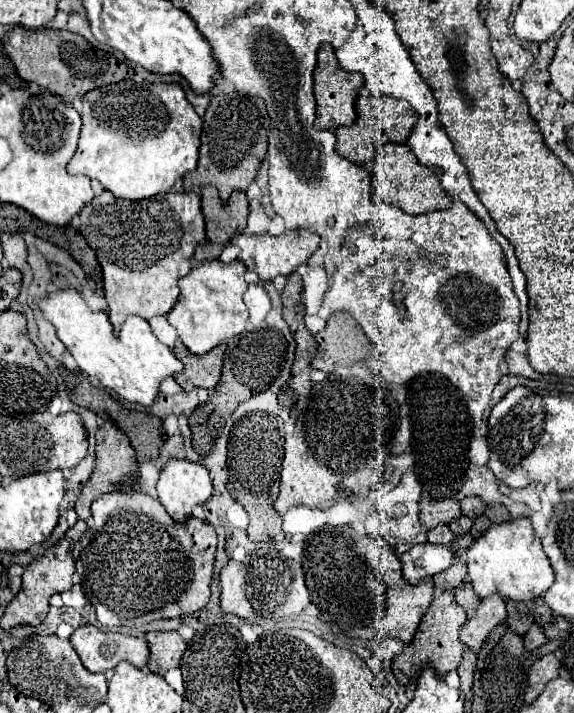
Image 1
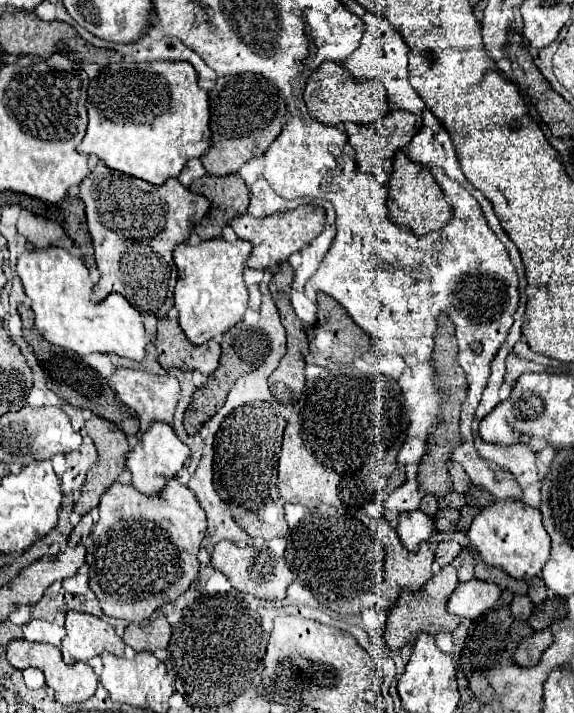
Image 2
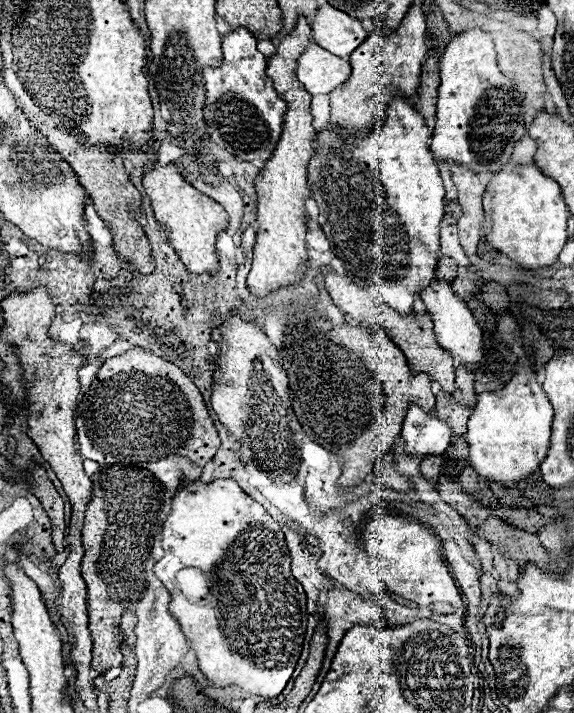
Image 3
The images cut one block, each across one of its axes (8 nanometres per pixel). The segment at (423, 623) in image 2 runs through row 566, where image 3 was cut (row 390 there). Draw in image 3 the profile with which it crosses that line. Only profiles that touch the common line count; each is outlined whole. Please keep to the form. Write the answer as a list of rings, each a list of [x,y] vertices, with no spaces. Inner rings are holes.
[[[328,272],[326,274],[326,288],[328,288],[334,304],[350,320],[348,324],[358,326],[358,328],[362,328],[362,326],[382,328],[388,334],[388,338],[404,352],[404,356],[408,358],[408,364],[410,364],[410,370],[412,372],[426,372],[432,382],[438,382],[442,386],[444,392],[448,392],[448,394],[454,392],[454,388],[456,388],[454,386],[454,382],[456,382],[456,378],[454,378],[454,362],[438,346],[438,342],[434,338],[434,330],[432,330],[434,326],[432,326],[432,320],[430,320],[428,314],[424,314],[424,316],[416,316],[416,314],[400,316],[396,310],[392,310],[390,306],[386,306],[376,292],[362,290],[360,286],[356,286],[348,278],[338,276],[334,272]]]

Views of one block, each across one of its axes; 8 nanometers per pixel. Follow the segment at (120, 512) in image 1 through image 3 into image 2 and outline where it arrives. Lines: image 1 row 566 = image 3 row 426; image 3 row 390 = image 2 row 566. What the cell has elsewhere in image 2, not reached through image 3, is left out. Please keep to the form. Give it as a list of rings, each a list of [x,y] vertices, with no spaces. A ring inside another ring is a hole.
[[[176,478],[166,484],[166,488],[156,496],[144,496],[134,486],[112,484],[100,498],[100,520],[92,530],[92,544],[86,548],[88,564],[88,586],[98,596],[100,608],[110,618],[122,618],[128,622],[144,622],[158,608],[174,602],[190,584],[198,578],[198,550],[206,532],[206,512],[186,486]]]

